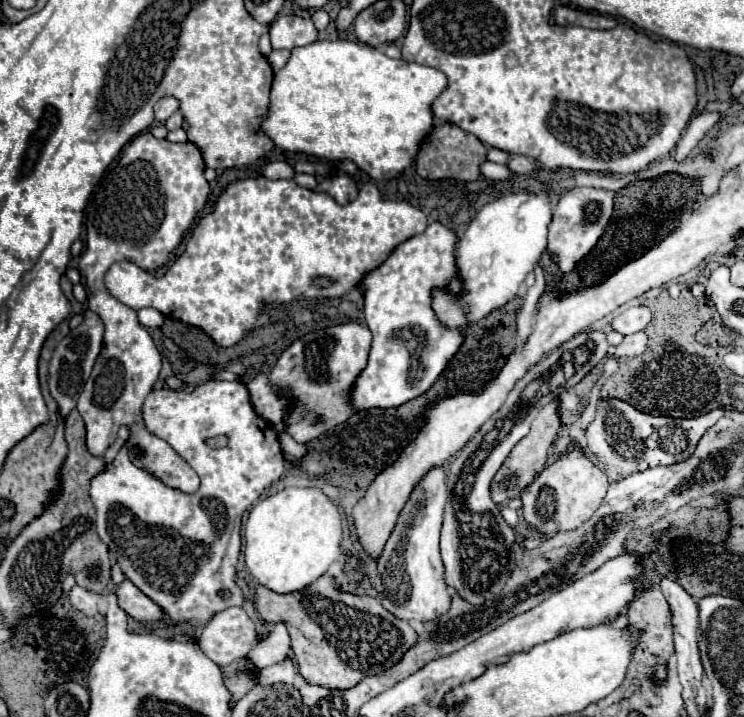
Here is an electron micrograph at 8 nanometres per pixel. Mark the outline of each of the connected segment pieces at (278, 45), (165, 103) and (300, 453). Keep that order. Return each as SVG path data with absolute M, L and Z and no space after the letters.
M280 15L274 19L270 27L270 43L272 49L294 49L300 45L310 45L316 41L316 27L310 17L296 15Z
M162 97L156 105L154 105L154 113L156 113L156 121L166 121L174 111L180 109L180 101L176 97Z
M282 433L282 435L280 435L280 445L282 445L282 451L284 451L286 459L288 459L290 463L294 463L294 465L298 465L298 463L302 461L302 457L308 453L306 445L294 441L288 433Z

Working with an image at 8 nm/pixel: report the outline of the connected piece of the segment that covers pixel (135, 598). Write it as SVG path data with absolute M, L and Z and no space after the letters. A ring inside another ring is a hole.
M124 579L122 585L114 591L118 595L120 607L134 617L140 623L158 623L162 621L162 609L158 609L158 603L150 601L132 581Z

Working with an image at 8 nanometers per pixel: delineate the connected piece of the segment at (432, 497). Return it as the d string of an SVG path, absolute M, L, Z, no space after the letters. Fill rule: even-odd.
M436 467L412 491L382 551L382 557L378 559L378 577L374 587L382 597L382 605L398 619L436 621L450 609L452 597L444 579L444 565L440 555L440 525L444 503L446 475L442 467Z

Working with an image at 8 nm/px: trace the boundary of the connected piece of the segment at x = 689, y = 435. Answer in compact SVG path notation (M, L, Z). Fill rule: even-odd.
M598 399L596 419L586 431L588 449L592 451L594 461L604 467L608 479L618 483L636 471L646 471L660 465L674 465L686 461L702 439L702 435L722 417L724 411L710 411L694 419L672 419L672 417L652 417L640 413L632 405L620 399Z

